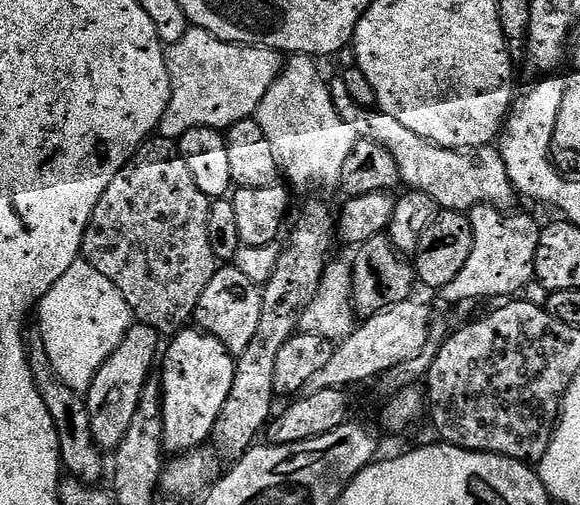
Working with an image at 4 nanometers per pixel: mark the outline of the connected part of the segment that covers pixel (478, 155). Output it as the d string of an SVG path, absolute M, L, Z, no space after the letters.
M342 78L330 81L331 97L335 109L343 120L349 121L355 130L355 135L361 140L372 140L389 150L393 162L397 162L400 181L413 191L429 194L433 202L440 209L448 212L466 213L467 208L475 208L478 204L492 204L495 210L507 210L507 207L517 199L517 191L511 184L511 179L505 168L498 147L488 146L474 150L460 150L457 148L442 148L440 144L429 142L421 138L421 134L413 134L397 122L389 114L363 108L353 98L349 98L349 90L345 90Z

